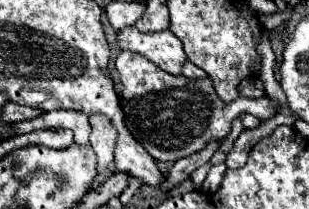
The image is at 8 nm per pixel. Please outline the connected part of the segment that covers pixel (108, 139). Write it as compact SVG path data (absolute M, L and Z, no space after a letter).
M89 115L89 123L93 127L91 131L91 147L97 153L97 161L99 161L99 173L105 171L105 167L113 161L113 151L115 151L115 127L111 127L111 123L107 123L107 119L103 119L103 115Z

